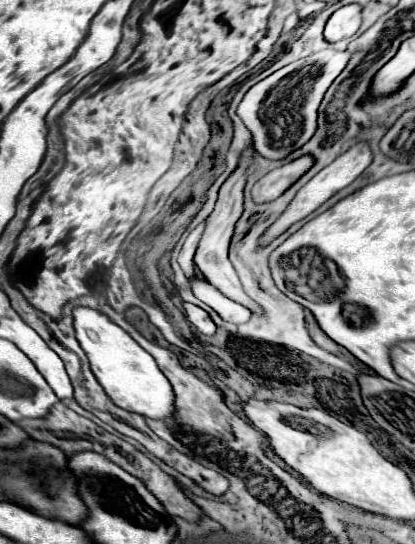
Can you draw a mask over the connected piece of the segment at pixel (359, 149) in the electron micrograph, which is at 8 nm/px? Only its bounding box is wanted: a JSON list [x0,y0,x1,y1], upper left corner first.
[268,141,372,239]

